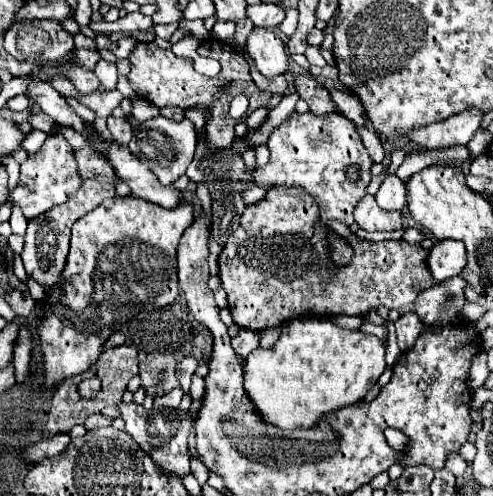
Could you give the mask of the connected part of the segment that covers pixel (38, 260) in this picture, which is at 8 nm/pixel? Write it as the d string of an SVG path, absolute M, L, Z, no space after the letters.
M84 181L80 185L80 189L68 197L66 203L52 207L50 211L38 215L36 219L28 221L28 229L26 229L26 243L24 243L24 251L22 251L22 261L24 267L28 271L30 277L34 277L44 289L50 287L62 287L62 267L66 265L66 255L68 255L68 243L70 243L70 229L74 225L76 219L80 219L82 215L86 215L88 211L92 211L94 207L98 207L104 199L116 197L116 183L114 181Z

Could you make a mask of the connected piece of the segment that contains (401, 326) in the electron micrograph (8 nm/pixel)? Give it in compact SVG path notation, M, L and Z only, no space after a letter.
M408 311L394 321L394 329L396 329L396 337L398 337L398 347L402 351L408 351L408 349L412 349L418 335L424 331L424 325L414 311Z

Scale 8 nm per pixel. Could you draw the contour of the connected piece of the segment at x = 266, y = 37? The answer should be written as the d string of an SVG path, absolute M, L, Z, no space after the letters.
M254 27L246 41L246 53L254 59L258 71L264 77L276 77L288 69L288 55L284 51L284 43L270 29Z

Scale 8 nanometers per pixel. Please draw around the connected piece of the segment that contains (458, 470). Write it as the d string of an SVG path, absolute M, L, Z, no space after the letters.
M454 453L450 459L446 459L446 469L454 475L454 477L462 477L468 469L466 461L460 457L460 453Z

